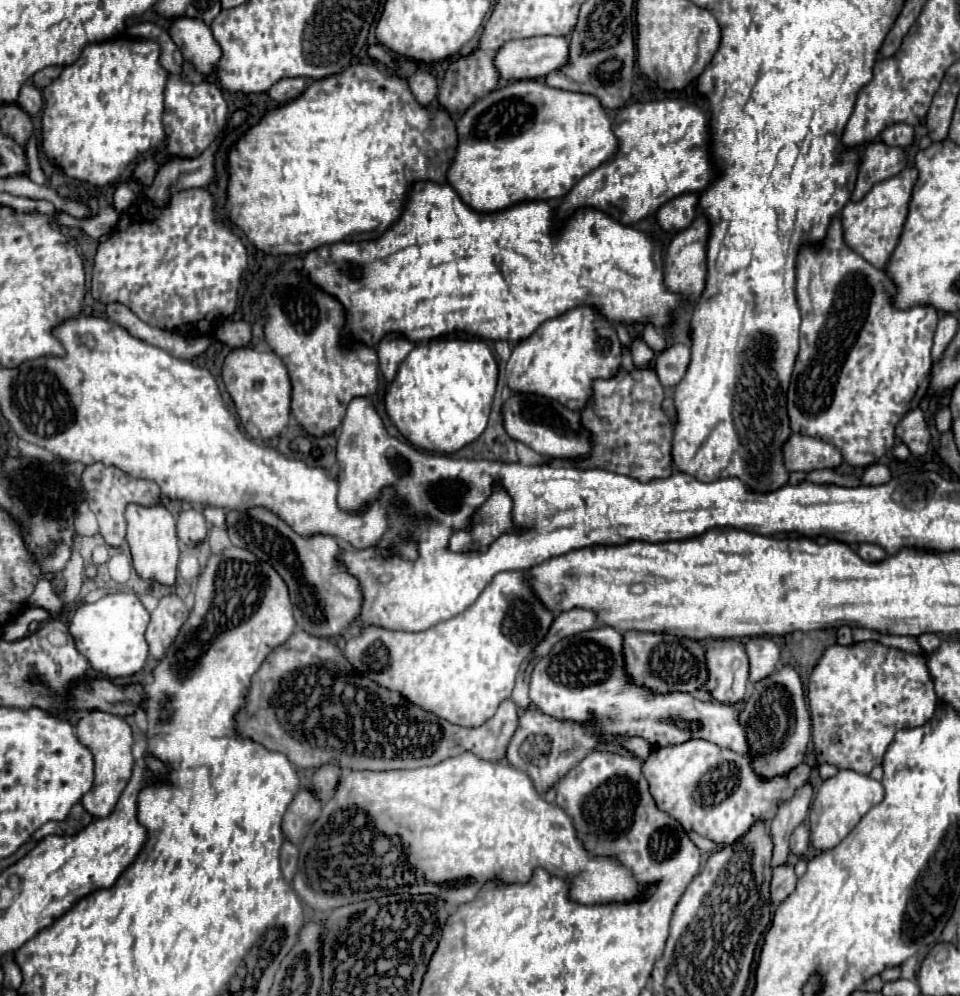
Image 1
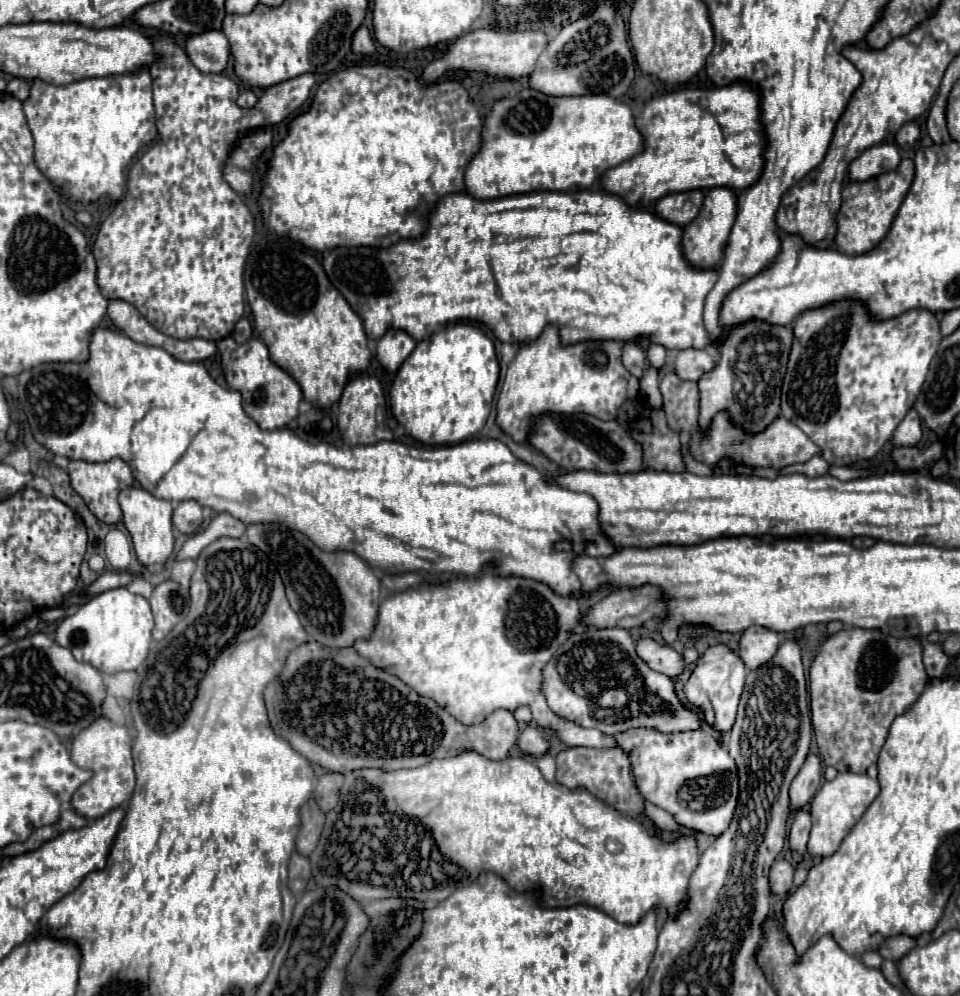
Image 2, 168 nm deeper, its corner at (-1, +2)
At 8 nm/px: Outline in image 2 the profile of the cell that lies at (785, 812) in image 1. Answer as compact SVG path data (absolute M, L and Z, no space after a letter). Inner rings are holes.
M808 755L806 763L802 765L800 773L794 777L790 787L790 809L800 811L804 809L814 793L818 791L822 783L822 765L816 755Z

